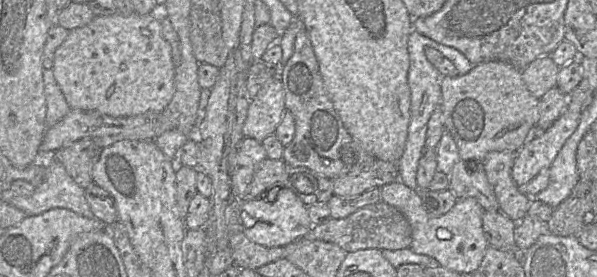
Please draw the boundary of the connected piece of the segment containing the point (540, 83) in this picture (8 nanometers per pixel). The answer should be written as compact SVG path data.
M550 55L540 56L522 71L522 79L531 94L540 99L549 89L557 86L559 69Z

